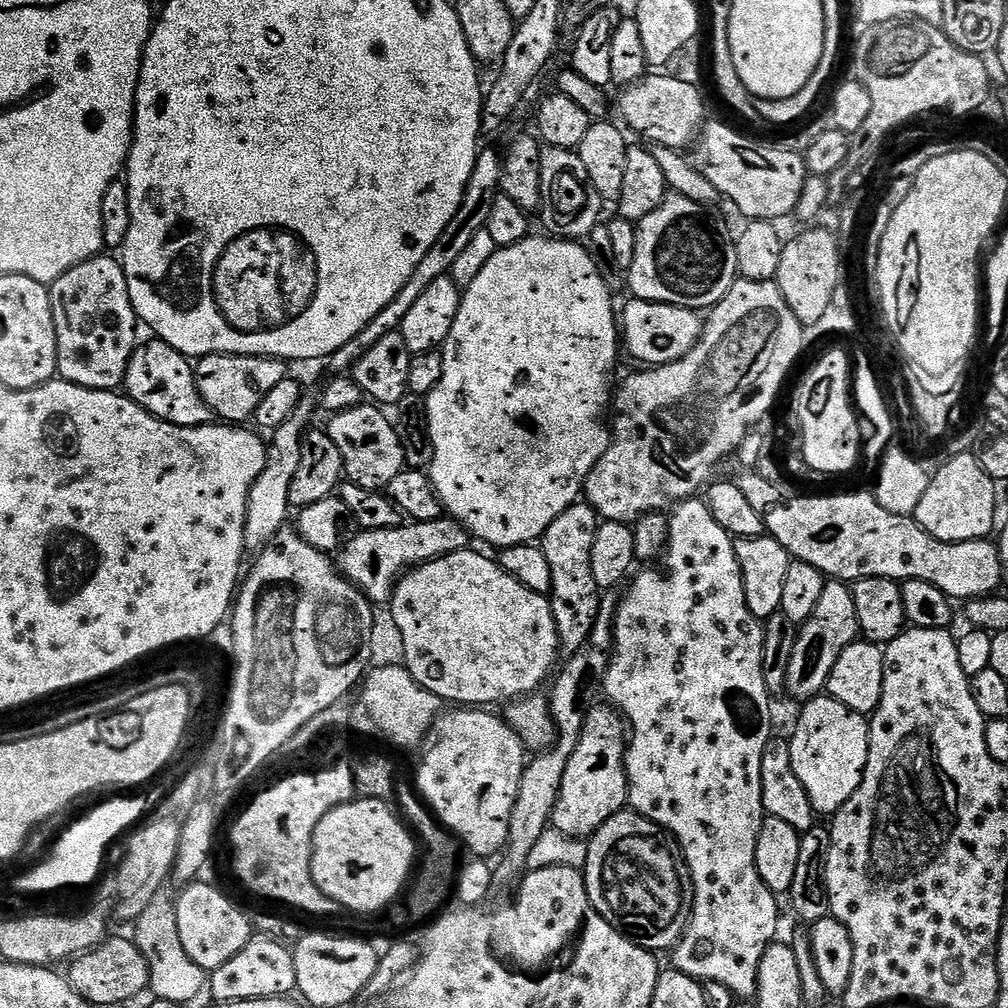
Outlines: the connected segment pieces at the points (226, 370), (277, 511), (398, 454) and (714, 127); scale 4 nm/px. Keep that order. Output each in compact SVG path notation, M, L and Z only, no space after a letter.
M214 354L201 356L195 361L196 386L202 402L210 406L213 417L232 426L240 426L251 421L258 410L258 402L278 386L278 382L289 379L289 365L270 356L231 356Z
M303 393L294 414L288 422L273 431L272 440L268 447L267 462L262 474L251 487L250 498L247 500L246 526L244 527L244 547L247 551L261 551L273 538L283 531L286 518L290 516L291 504L289 502L290 484L294 473L301 462L301 446L307 435L314 412L319 411L319 399L315 393Z
M361 402L356 408L335 413L326 425L329 438L338 446L338 454L342 454L344 476L351 483L375 492L387 489L389 482L406 467L397 425L379 411L383 412L371 403Z
M705 123L704 131L694 145L694 163L696 169L714 185L725 201L729 200L748 220L770 220L780 222L783 216L791 217L796 211L796 203L802 194L804 181L810 173L804 165L804 157L799 151L791 152L788 148L775 148L772 144L759 144L740 132L735 132L728 124Z

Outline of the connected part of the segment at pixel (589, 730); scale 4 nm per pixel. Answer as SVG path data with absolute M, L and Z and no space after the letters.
M600 702L588 709L578 746L570 754L558 802L550 821L555 831L577 838L591 837L611 816L625 811L628 804L628 776L624 773L626 721L615 708Z

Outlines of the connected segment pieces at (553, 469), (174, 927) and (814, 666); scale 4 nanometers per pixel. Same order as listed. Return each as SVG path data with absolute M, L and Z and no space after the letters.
M529 234L514 246L496 248L493 256L477 270L468 288L466 284L460 297L458 318L454 318L454 326L450 326L450 334L442 346L442 382L438 382L438 386L426 398L428 440L432 443L432 463L426 471L436 497L445 513L460 523L473 541L481 540L495 550L539 541L550 522L554 522L562 510L581 499L590 470L598 466L602 454L606 454L612 445L609 421L600 420L600 415L607 408L609 411L614 396L611 372L616 368L616 348L618 352L618 316L615 311L612 313L614 292L602 280L583 243L553 238L547 234L539 235Z
M159 894L153 898L138 919L135 920L134 942L142 950L142 954L148 963L150 978L148 985L153 997L157 1000L174 1002L178 1006L184 1006L191 1000L200 996L200 991L206 988L206 973L202 966L198 966L186 954L182 946L182 938L178 935L178 918L173 897Z
M829 579L822 590L822 598L809 620L799 625L790 666L786 670L786 692L799 702L807 702L821 695L828 687L830 670L838 662L838 654L846 646L855 644L860 636L858 610L854 610L851 587L845 581Z

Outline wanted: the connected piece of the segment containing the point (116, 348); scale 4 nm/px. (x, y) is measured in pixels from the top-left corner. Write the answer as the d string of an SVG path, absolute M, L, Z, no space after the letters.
M112 254L92 256L86 262L74 266L49 287L50 310L54 314L56 331L56 370L61 380L68 380L83 388L96 388L100 392L116 390L126 378L130 358L138 347L136 328L138 317L130 302L130 286L126 286L124 265Z

